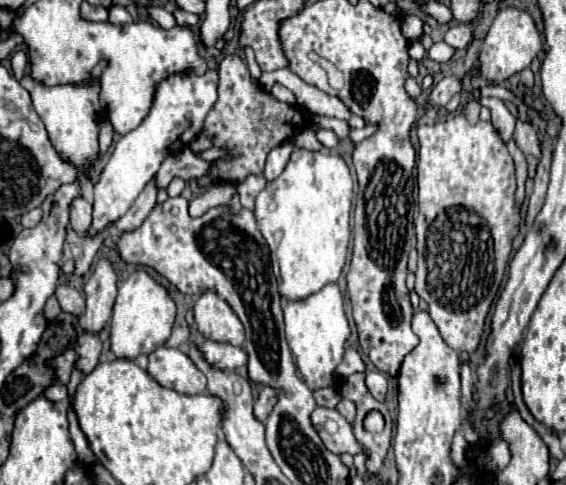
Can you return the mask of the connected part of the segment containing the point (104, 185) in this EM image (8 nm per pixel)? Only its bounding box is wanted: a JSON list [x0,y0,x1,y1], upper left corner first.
[85,70,217,236]

